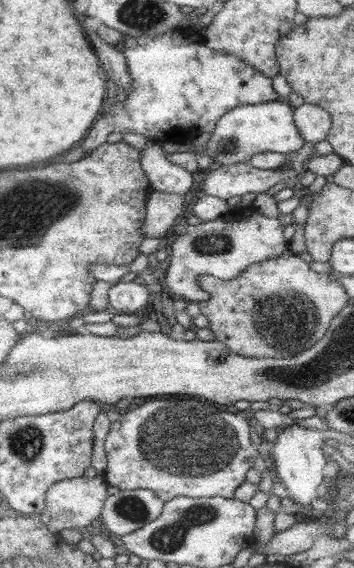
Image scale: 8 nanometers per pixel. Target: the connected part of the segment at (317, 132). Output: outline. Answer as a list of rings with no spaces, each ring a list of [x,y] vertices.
[[[305,102],[295,110],[297,127],[306,142],[318,144],[328,139],[334,123],[325,108]]]

